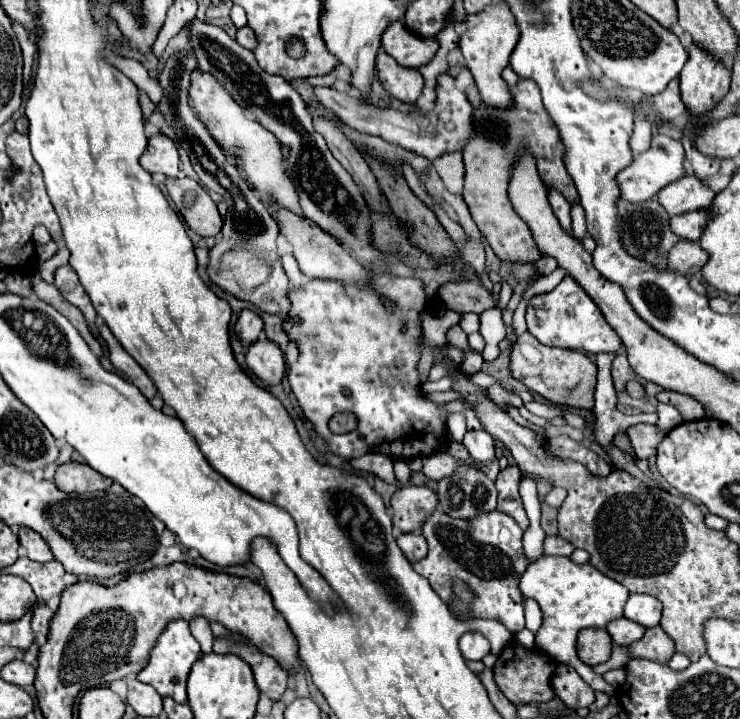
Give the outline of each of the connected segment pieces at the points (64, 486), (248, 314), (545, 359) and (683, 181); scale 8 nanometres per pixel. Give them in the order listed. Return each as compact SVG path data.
M66 462L56 468L54 482L64 492L100 492L108 490L112 486L112 480L106 476L100 476L100 472L92 470L88 464L80 462Z
M242 310L238 320L236 320L236 324L234 324L234 332L236 332L236 336L238 336L238 340L242 344L256 342L260 332L262 332L262 328L264 328L262 318L252 310Z
M524 332L512 346L510 372L528 390L538 392L548 402L554 402L558 406L582 408L582 410L592 410L594 408L596 364L582 352L544 346L530 332Z
M684 176L664 186L658 194L658 202L668 212L668 216L678 216L708 208L714 196L716 194L710 188L704 188L696 176Z

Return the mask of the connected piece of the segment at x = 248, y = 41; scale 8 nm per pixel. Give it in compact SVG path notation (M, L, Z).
M244 26L244 28L240 28L238 34L236 34L236 42L238 42L240 46L248 48L248 50L254 50L254 48L256 48L256 34L252 32L252 28Z

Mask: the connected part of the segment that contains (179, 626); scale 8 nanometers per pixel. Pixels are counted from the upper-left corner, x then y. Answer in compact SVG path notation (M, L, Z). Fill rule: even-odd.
M174 620L166 626L166 630L158 636L156 646L150 650L150 660L144 670L136 676L140 682L156 688L160 696L172 696L176 702L186 702L186 678L192 664L200 658L200 644L196 644L194 636L188 630L186 620Z

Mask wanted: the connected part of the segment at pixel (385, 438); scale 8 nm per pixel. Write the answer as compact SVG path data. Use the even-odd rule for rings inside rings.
M368 268L376 292L384 292L388 300L396 300L396 308L390 308L368 288L352 288L352 284L336 284L336 280L308 280L300 288L290 288L290 312L282 318L282 330L298 346L298 358L288 368L290 388L304 412L304 418L312 422L314 432L326 442L328 450L340 458L358 458L364 454L384 454L392 460L410 460L416 456L430 456L442 448L446 434L446 404L428 400L422 392L418 374L420 360L420 318L430 302L424 292L424 284L412 276L380 276ZM350 390L350 394L342 394ZM338 412L352 412L358 418L358 428L348 434L332 434L328 420Z

